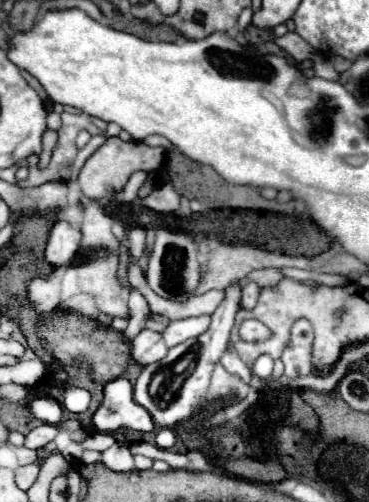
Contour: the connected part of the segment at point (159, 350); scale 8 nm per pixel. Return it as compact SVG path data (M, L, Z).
M143 329L133 341L131 341L131 359L139 363L141 367L147 367L151 363L165 357L168 348L163 341L163 335L157 331Z

